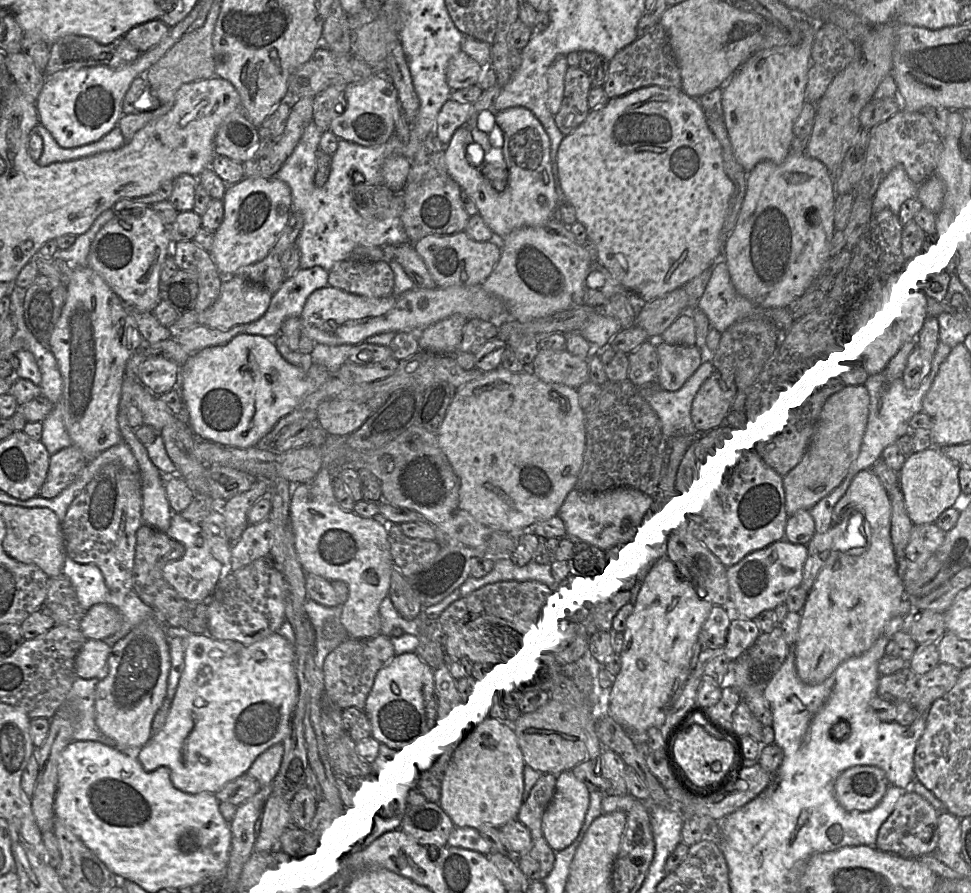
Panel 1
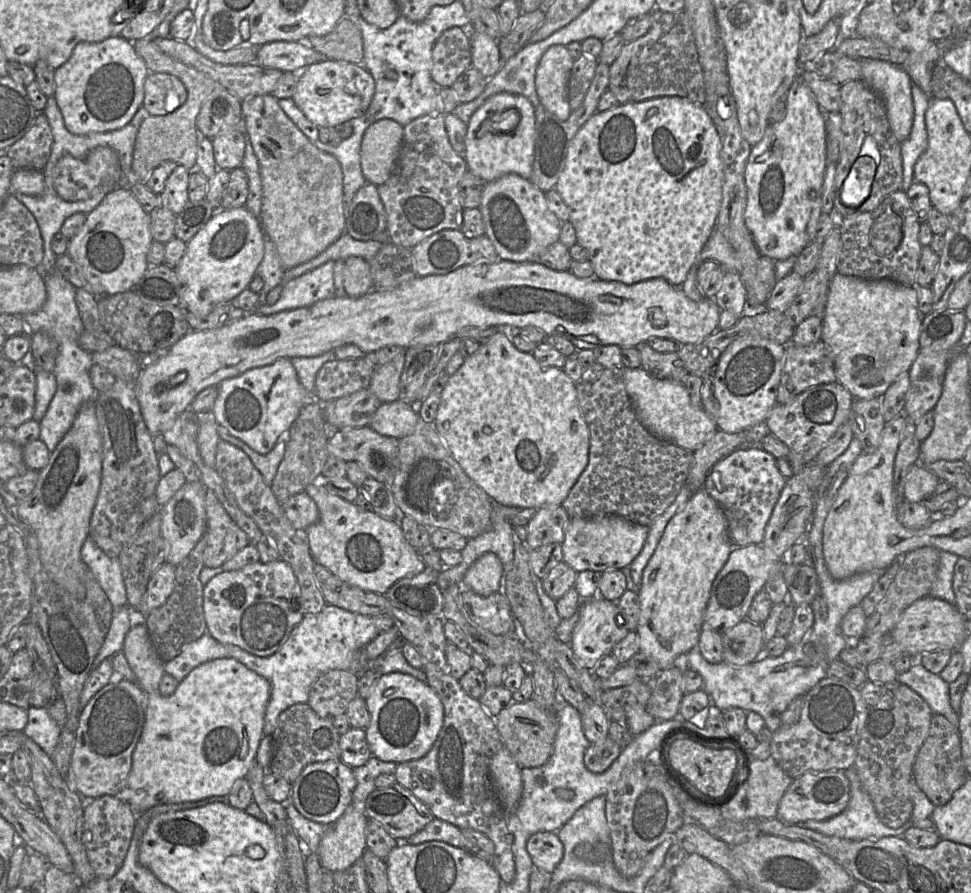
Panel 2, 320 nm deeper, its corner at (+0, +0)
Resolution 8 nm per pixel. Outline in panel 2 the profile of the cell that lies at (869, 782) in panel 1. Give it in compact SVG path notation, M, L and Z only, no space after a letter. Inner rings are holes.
M807 771L793 780L781 798L777 817L788 824L802 824L808 820L827 820L841 813L850 798L850 784L844 771Z

